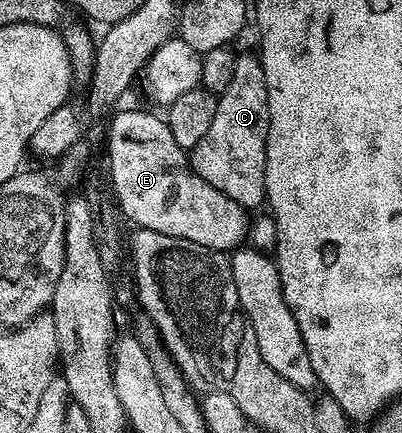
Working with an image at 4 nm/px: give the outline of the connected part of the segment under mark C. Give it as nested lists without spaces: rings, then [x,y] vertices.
[[[235,55],[232,79],[217,97],[212,126],[189,153],[191,168],[204,182],[219,185],[224,194],[253,210],[266,200],[266,139],[268,138],[268,86],[257,55]]]

